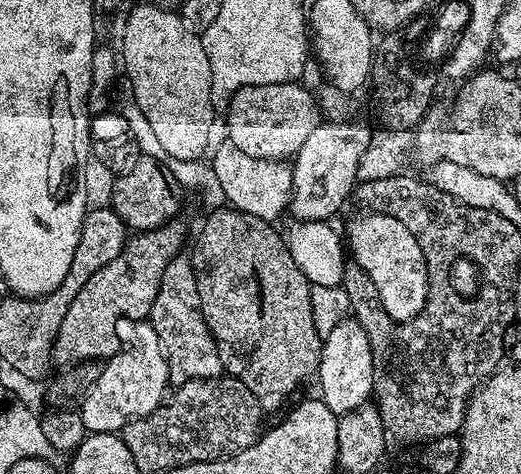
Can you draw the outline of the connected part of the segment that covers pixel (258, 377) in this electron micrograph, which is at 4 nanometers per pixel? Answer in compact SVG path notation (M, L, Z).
M234 208L212 209L207 215L209 215L208 218L204 220L203 227L199 230L199 239L195 242L195 251L190 251L189 254L191 267L195 269L197 292L201 296L203 315L207 321L207 327L211 330L211 335L215 338L215 343L219 346L219 355L223 361L224 371L230 377L241 380L241 384L245 384L245 388L249 388L249 392L253 392L253 396L257 396L257 400L264 411L271 412L271 410L277 409L310 374L312 377L319 368L321 352L323 351L323 338L319 336L317 328L314 327L313 311L310 303L312 284L305 276L305 272L301 272L301 268L297 268L297 264L287 247L284 235L282 233L278 234L272 223Z

